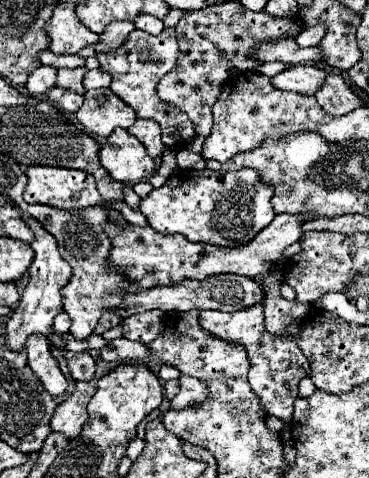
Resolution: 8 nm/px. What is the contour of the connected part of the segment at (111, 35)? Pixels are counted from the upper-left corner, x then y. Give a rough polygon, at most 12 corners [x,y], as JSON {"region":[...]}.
{"region":[[114,20],[100,40],[78,56],[88,58],[124,44],[134,30],[132,22]]}

